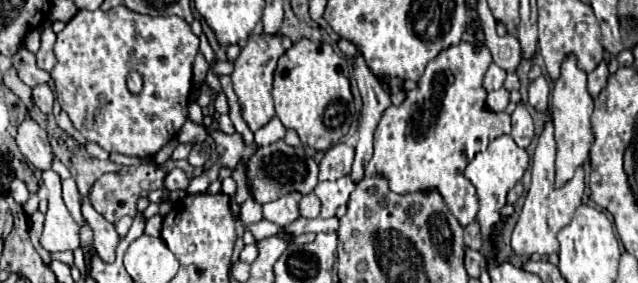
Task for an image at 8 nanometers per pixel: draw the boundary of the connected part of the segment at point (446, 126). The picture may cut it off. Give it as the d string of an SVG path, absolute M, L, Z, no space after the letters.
M470 43L448 47L434 61L430 61L418 81L418 87L406 93L406 101L400 107L392 105L392 109L384 113L384 121L380 121L380 125L376 127L374 155L366 165L364 177L384 177L390 191L400 195L414 191L438 191L446 207L462 227L472 223L478 213L478 195L470 179L466 179L464 169L476 153L488 147L492 139L510 133L510 115L494 113L486 107L486 89L482 87L482 77L490 63L492 55L488 53L486 45L476 51Z

